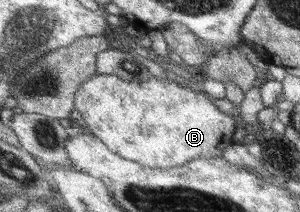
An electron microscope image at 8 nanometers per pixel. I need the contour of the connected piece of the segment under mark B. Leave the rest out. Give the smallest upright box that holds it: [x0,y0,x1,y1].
[75,73,236,170]

